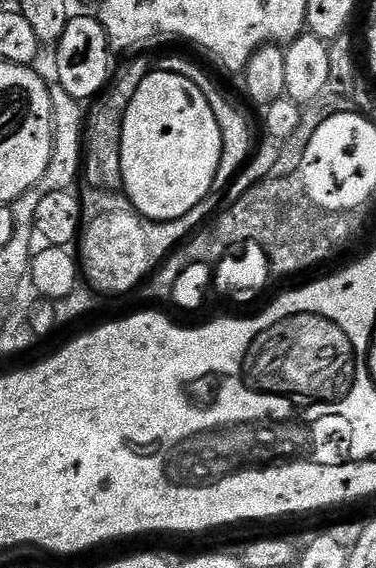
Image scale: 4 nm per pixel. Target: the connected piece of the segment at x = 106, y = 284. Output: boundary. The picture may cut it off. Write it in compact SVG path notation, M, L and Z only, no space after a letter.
M117 191L80 192L81 234L79 236L79 271L97 291L105 295L125 295L140 288L157 268L198 230L209 214L218 210L216 198L203 200L191 213L166 223L143 217L130 199Z

